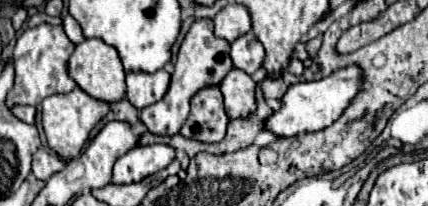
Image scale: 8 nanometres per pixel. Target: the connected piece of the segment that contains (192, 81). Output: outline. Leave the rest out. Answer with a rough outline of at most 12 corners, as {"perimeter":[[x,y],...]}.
{"perimeter":[[201,18],[179,48],[169,90],[141,110],[149,132],[173,136],[191,96],[233,68],[231,46]]}

